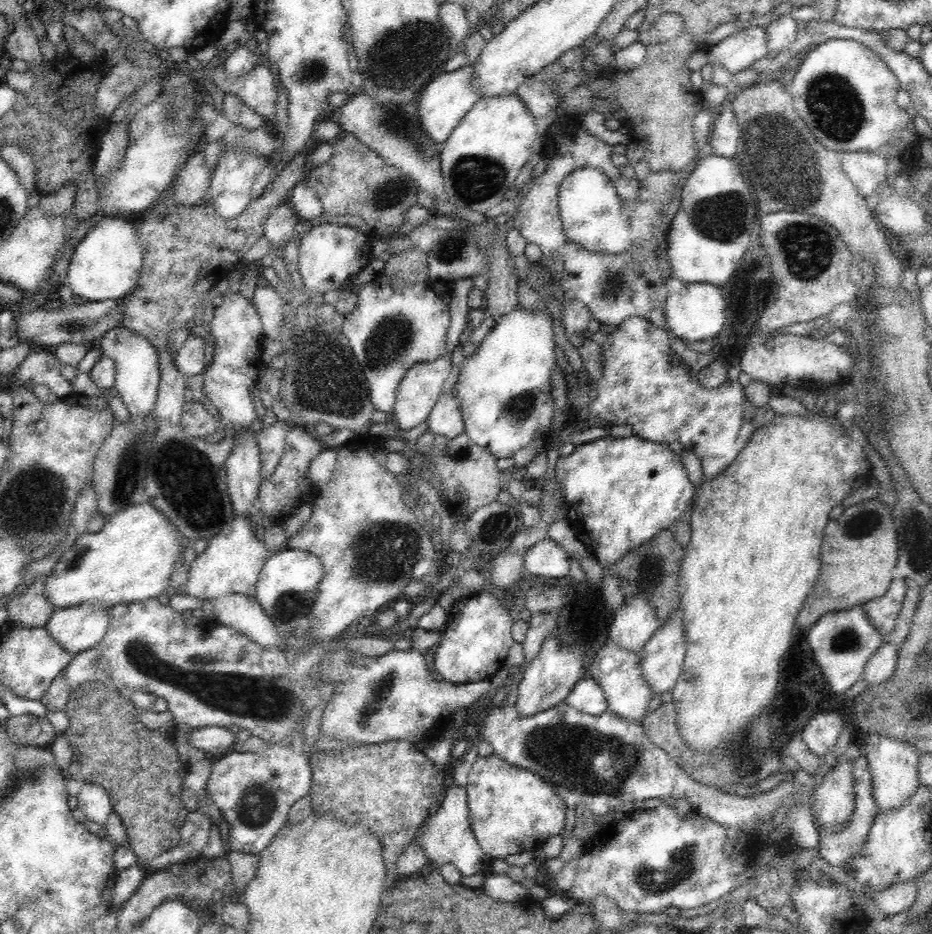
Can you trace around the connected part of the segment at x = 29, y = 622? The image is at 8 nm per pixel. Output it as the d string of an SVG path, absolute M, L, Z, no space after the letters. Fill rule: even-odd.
M36 578L27 589L24 589L22 593L13 595L7 604L7 616L9 622L16 625L20 625L25 628L42 628L46 627L46 624L51 618L54 605L46 600L46 595L44 590L45 579Z

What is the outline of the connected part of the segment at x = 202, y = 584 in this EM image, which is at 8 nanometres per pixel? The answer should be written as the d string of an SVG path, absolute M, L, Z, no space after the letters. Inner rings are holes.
M235 515L222 526L219 534L208 540L208 548L197 555L190 564L188 580L181 592L196 596L201 601L218 598L230 592L240 592L253 598L258 574L274 554L276 552L266 550L261 538L256 537L254 527L250 525L248 518Z

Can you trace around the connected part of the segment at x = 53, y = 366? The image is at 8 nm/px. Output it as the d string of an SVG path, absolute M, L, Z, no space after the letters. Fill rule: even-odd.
M32 347L24 362L14 374L20 385L45 384L54 394L65 397L72 392L72 385L59 374L59 364L42 347Z

